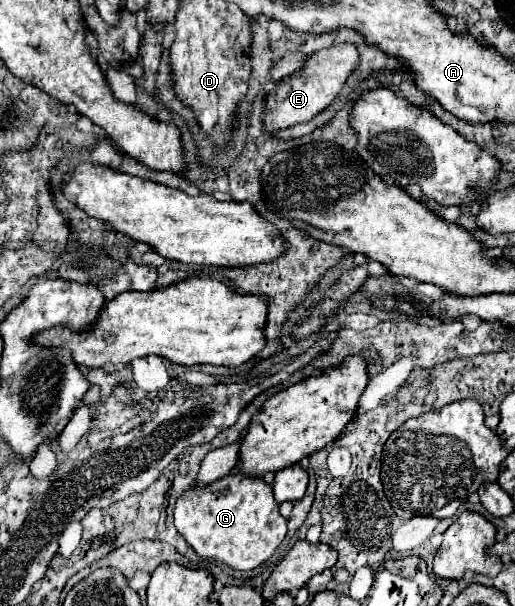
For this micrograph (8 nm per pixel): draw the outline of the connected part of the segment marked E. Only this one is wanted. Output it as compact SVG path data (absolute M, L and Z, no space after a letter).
M350 43L332 45L328 49L320 49L312 53L300 69L292 75L284 77L272 91L266 91L266 109L262 115L262 125L268 133L276 133L296 123L306 123L320 111L324 111L332 99L340 93L346 79L358 65L358 51Z

